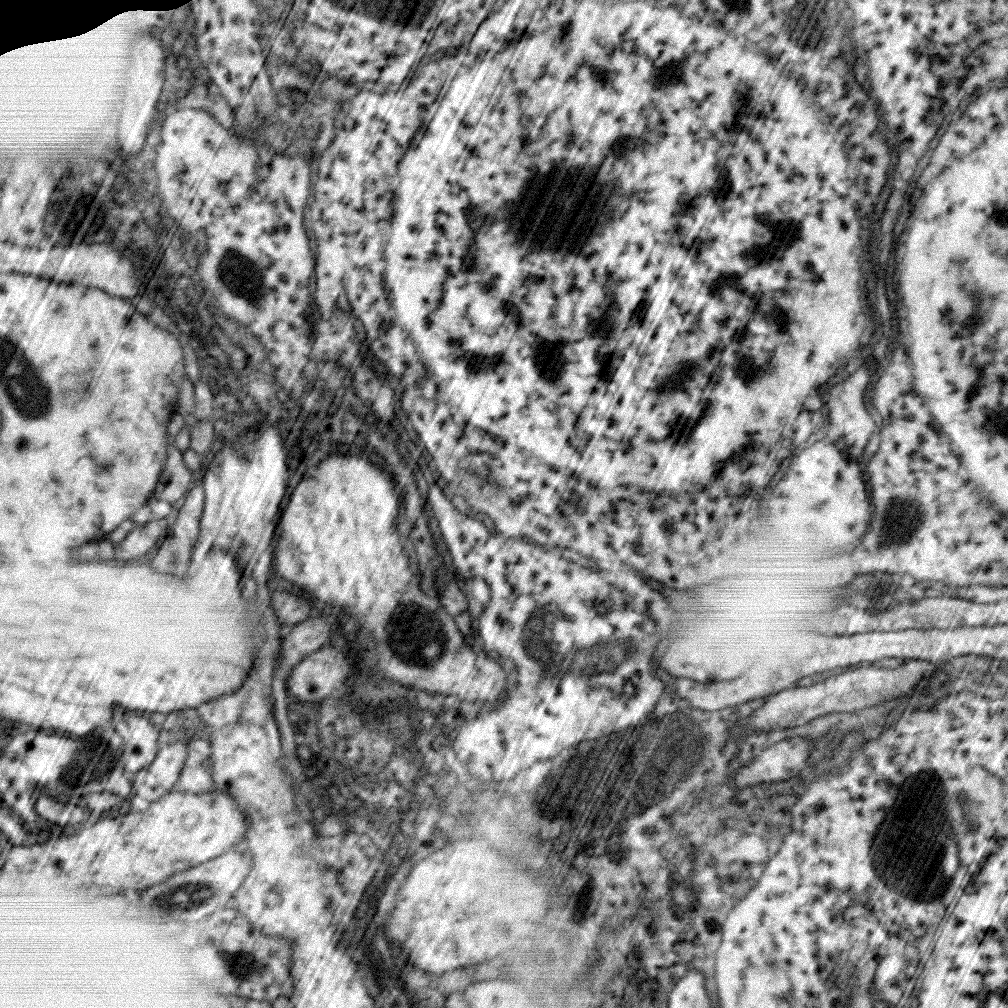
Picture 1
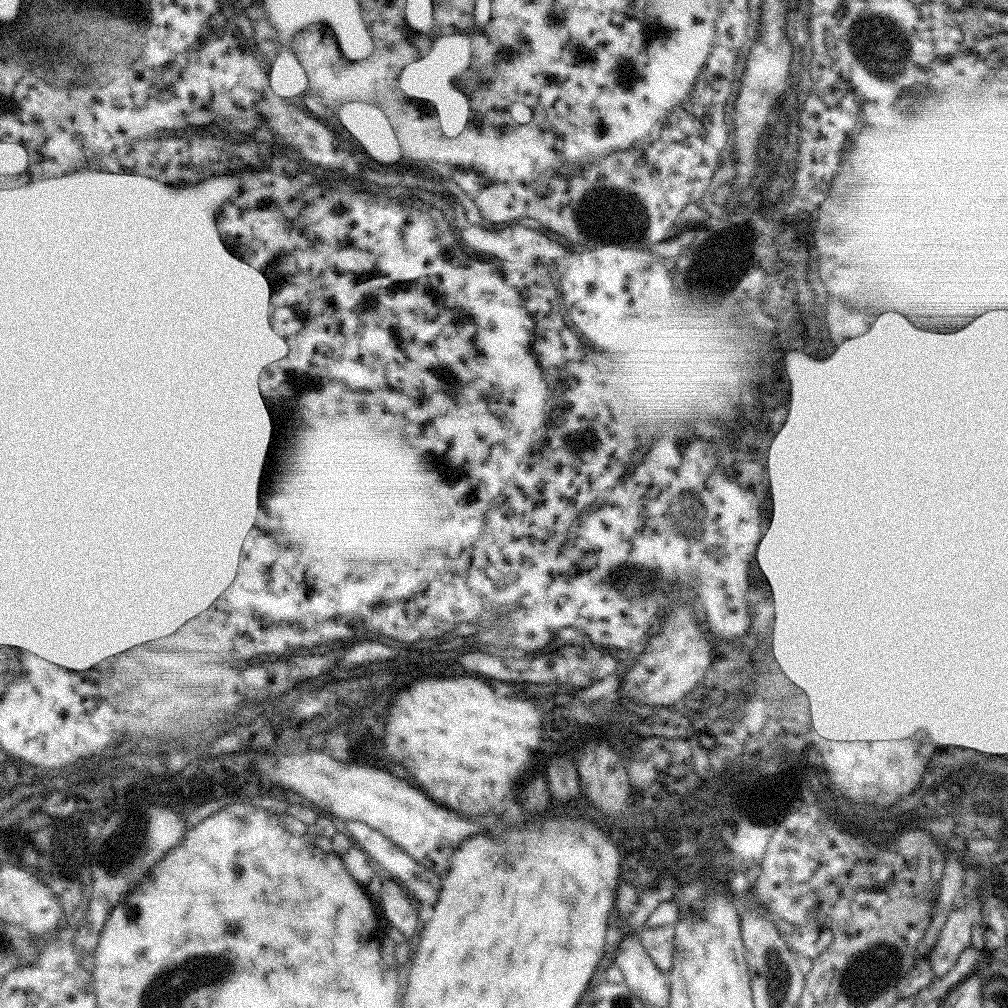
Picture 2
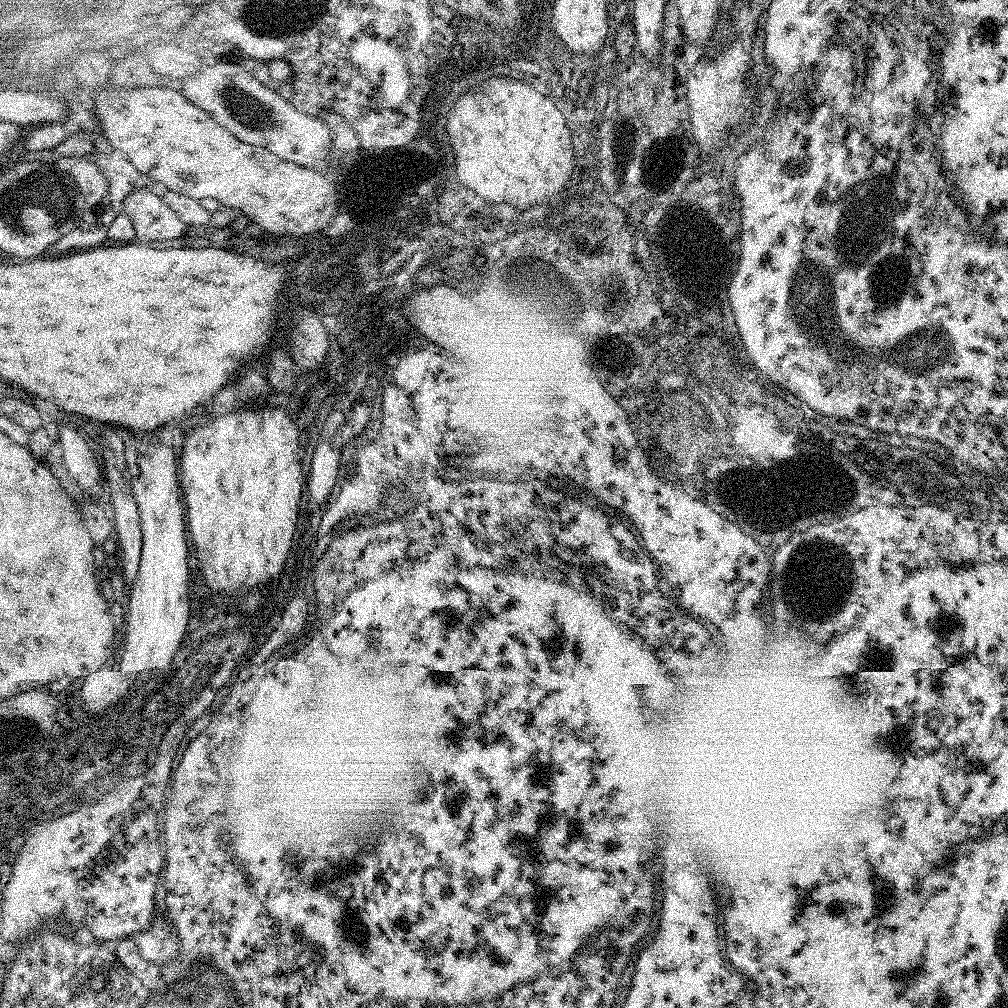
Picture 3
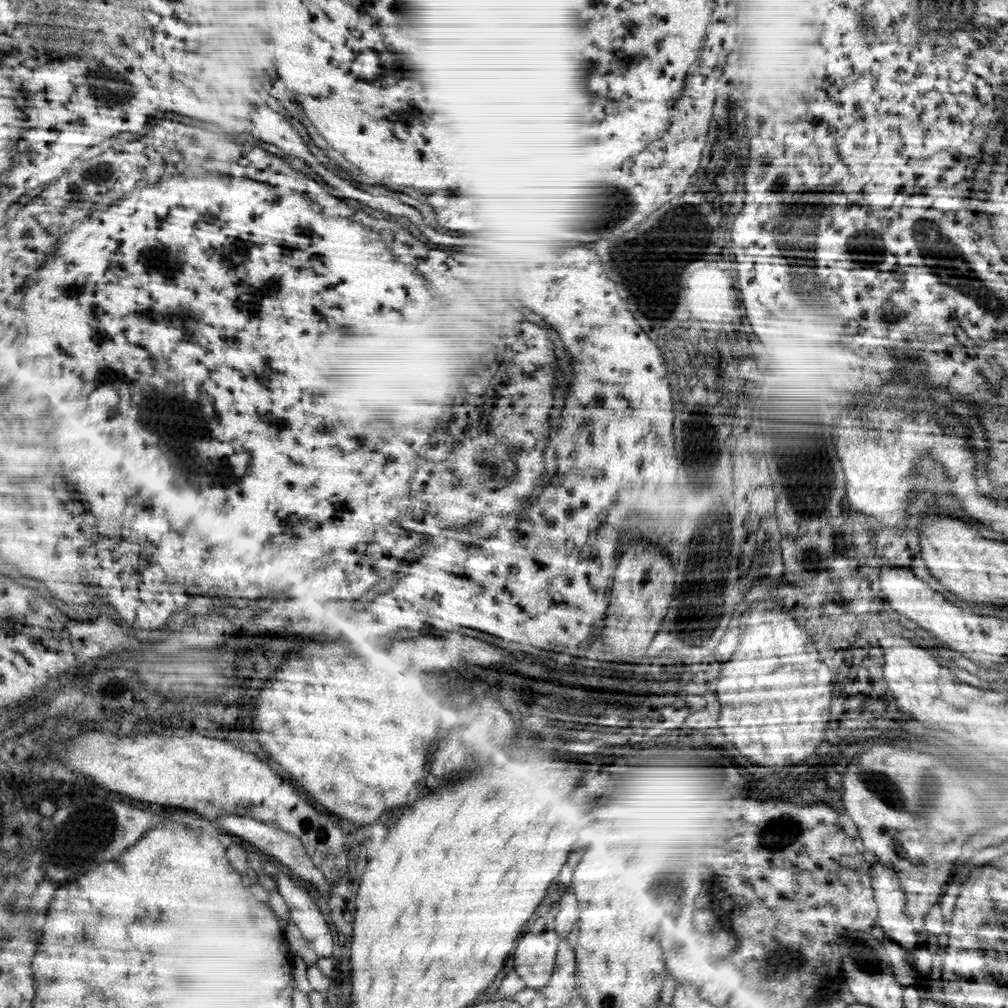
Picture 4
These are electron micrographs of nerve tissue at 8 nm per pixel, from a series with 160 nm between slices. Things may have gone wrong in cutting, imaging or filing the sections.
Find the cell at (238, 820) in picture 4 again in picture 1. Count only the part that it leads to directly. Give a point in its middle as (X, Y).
(172, 558)

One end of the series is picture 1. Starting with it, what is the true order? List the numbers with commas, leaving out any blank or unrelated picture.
1, 2, 3, 4

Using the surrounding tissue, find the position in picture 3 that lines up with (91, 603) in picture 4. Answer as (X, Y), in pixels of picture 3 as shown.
(183, 811)

